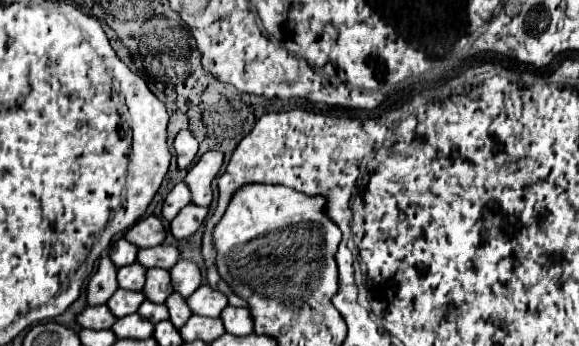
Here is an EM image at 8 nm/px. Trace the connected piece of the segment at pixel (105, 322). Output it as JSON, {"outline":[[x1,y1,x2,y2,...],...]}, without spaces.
{"outline":[[107,305,87,307,77,315,77,323,85,329,109,329,115,323,115,317,107,309]]}

